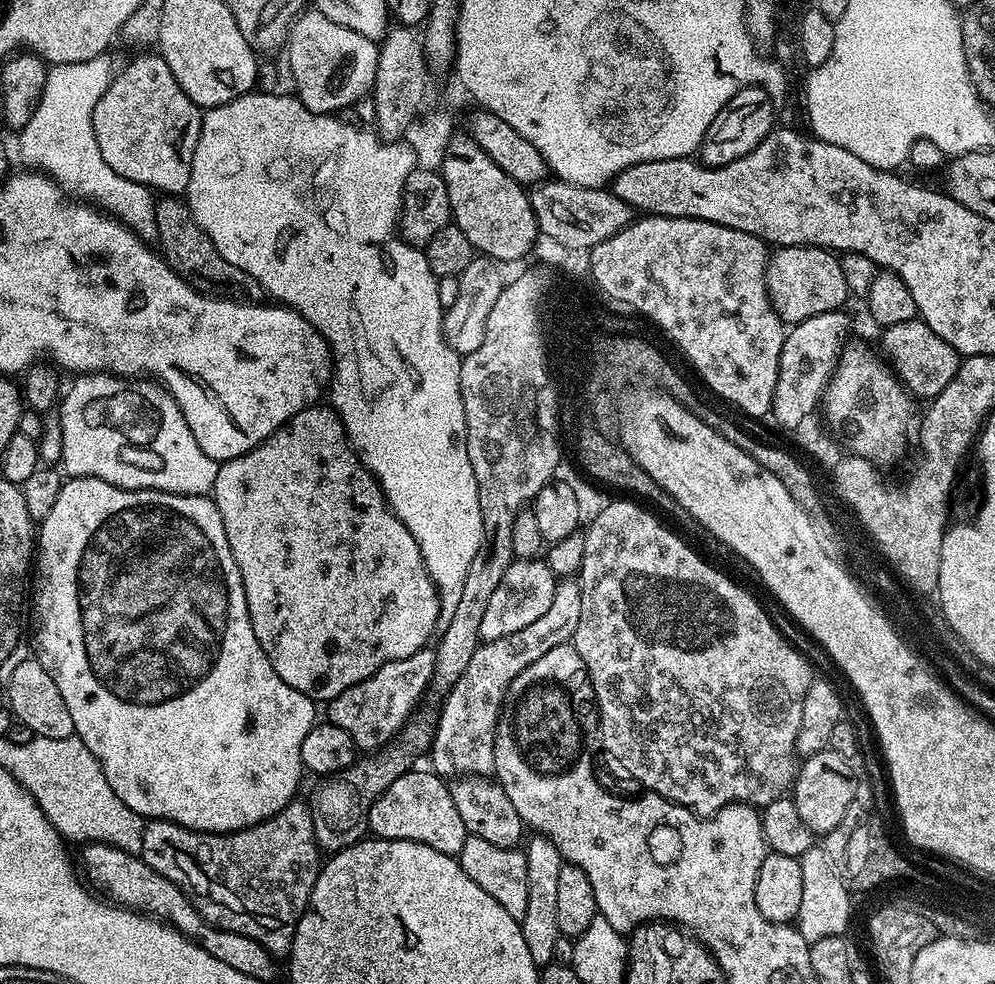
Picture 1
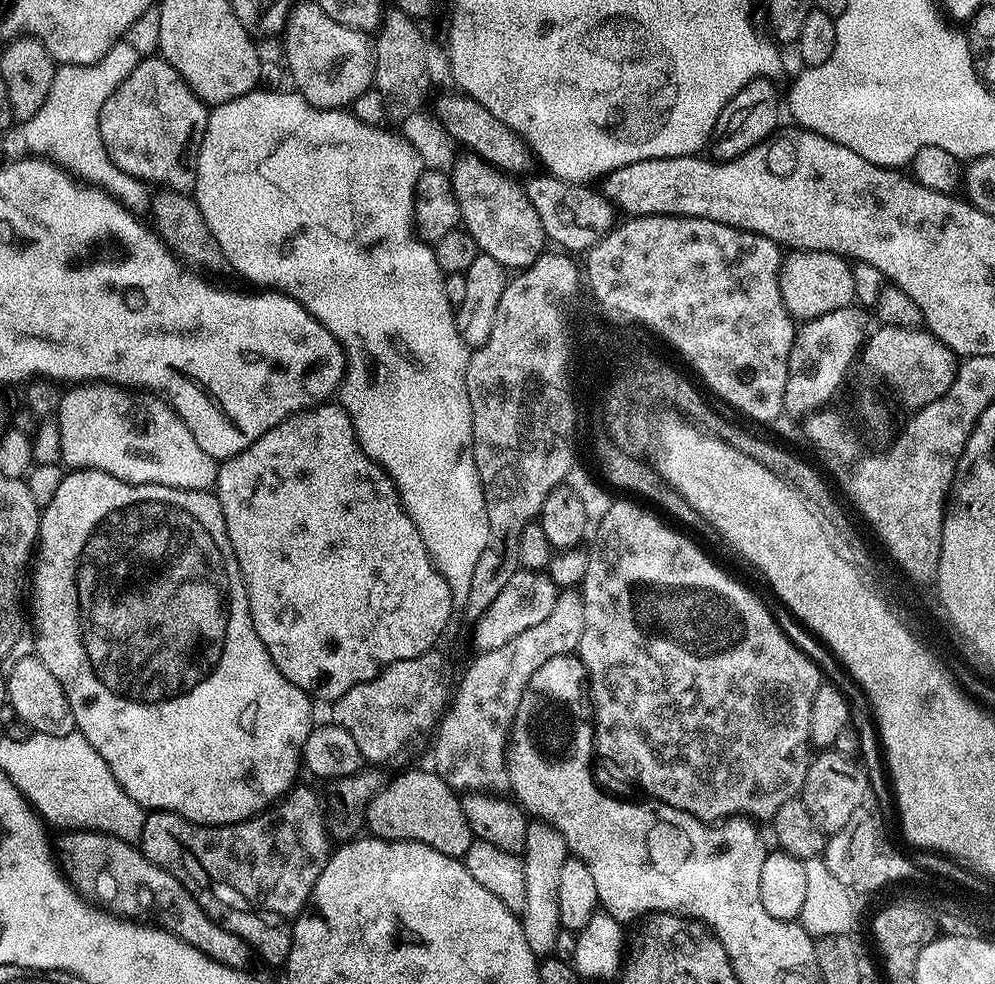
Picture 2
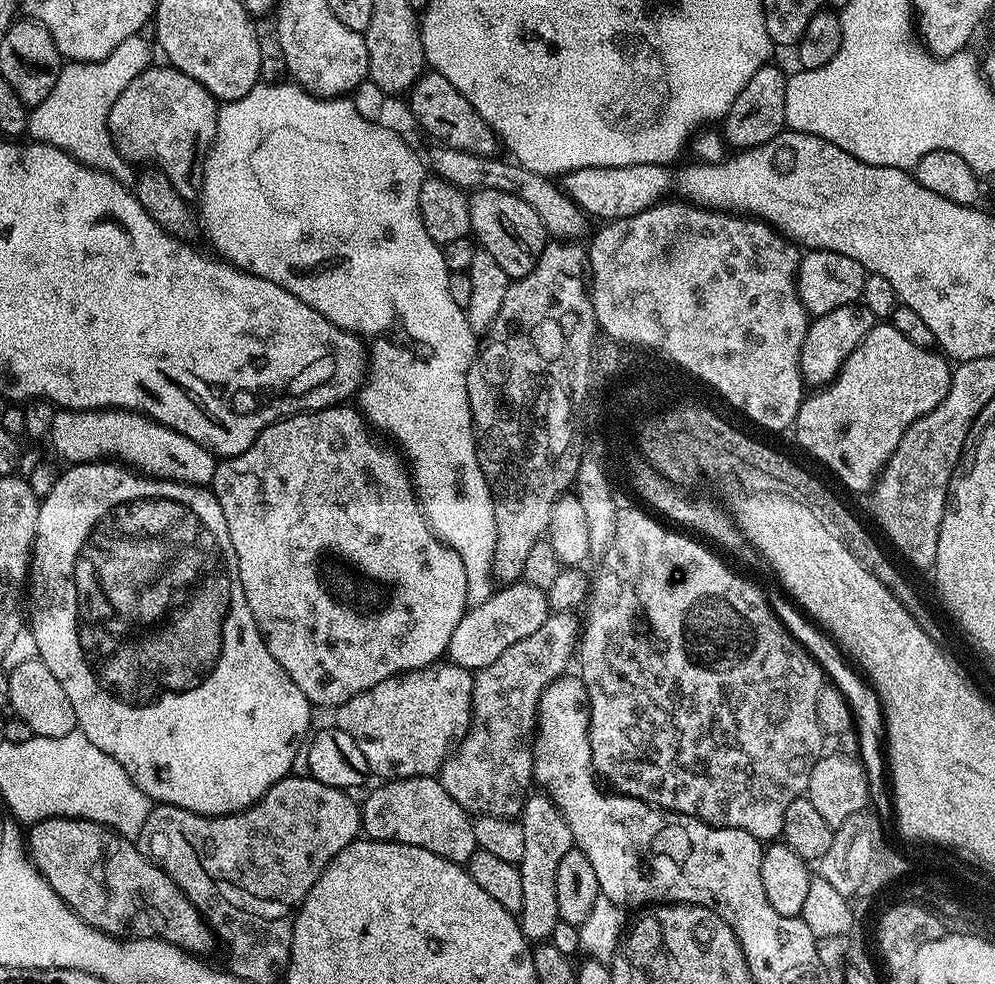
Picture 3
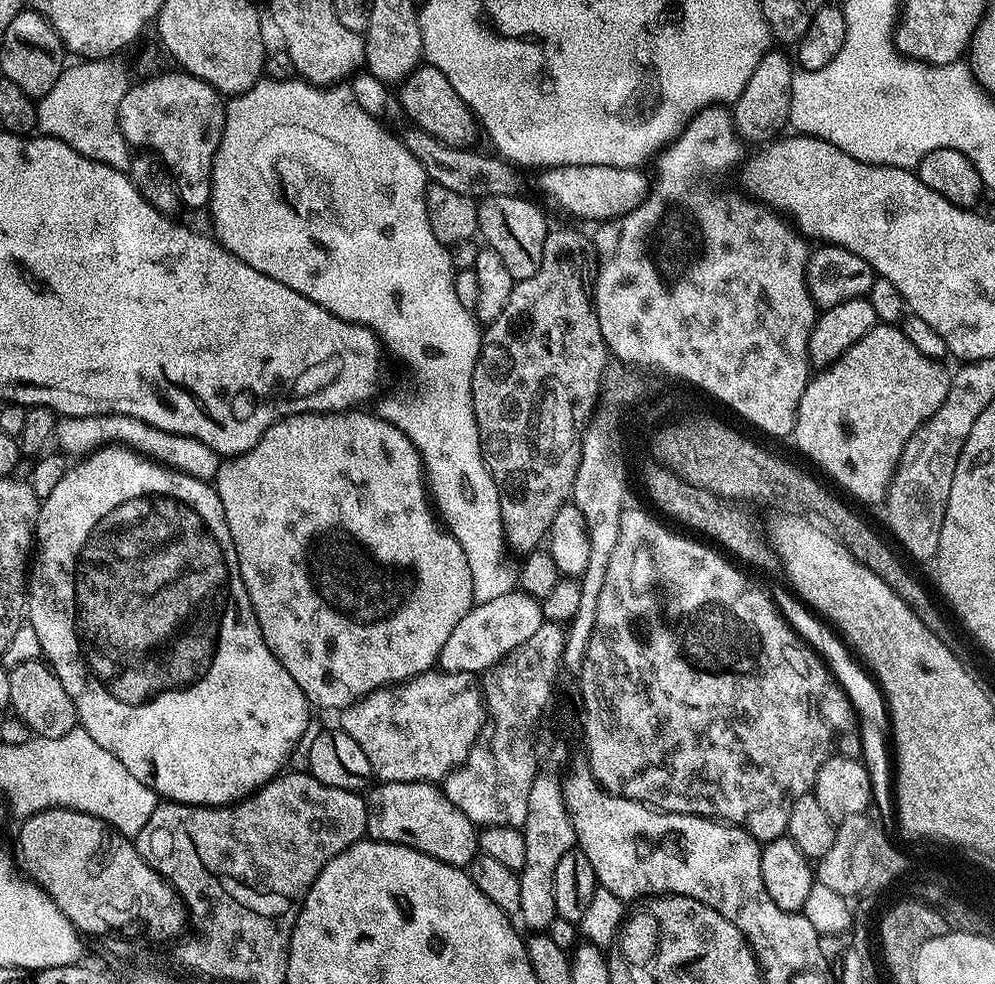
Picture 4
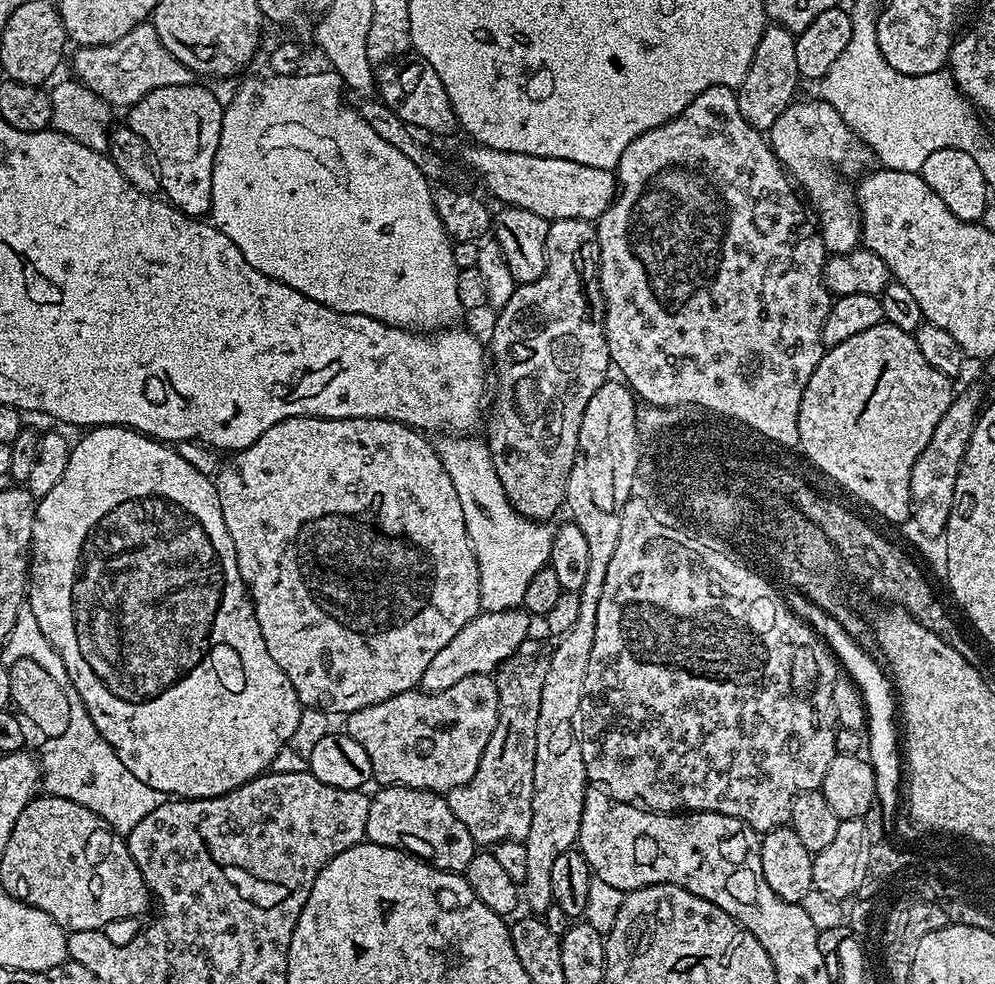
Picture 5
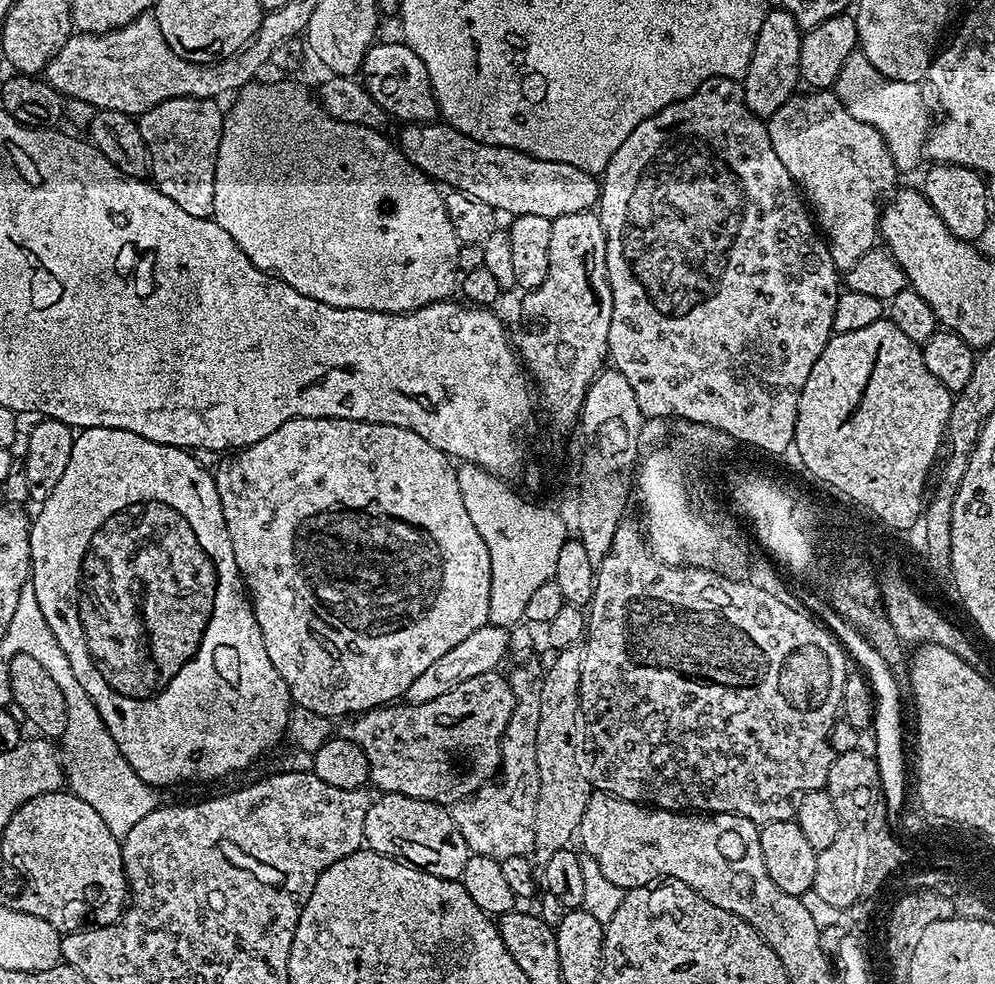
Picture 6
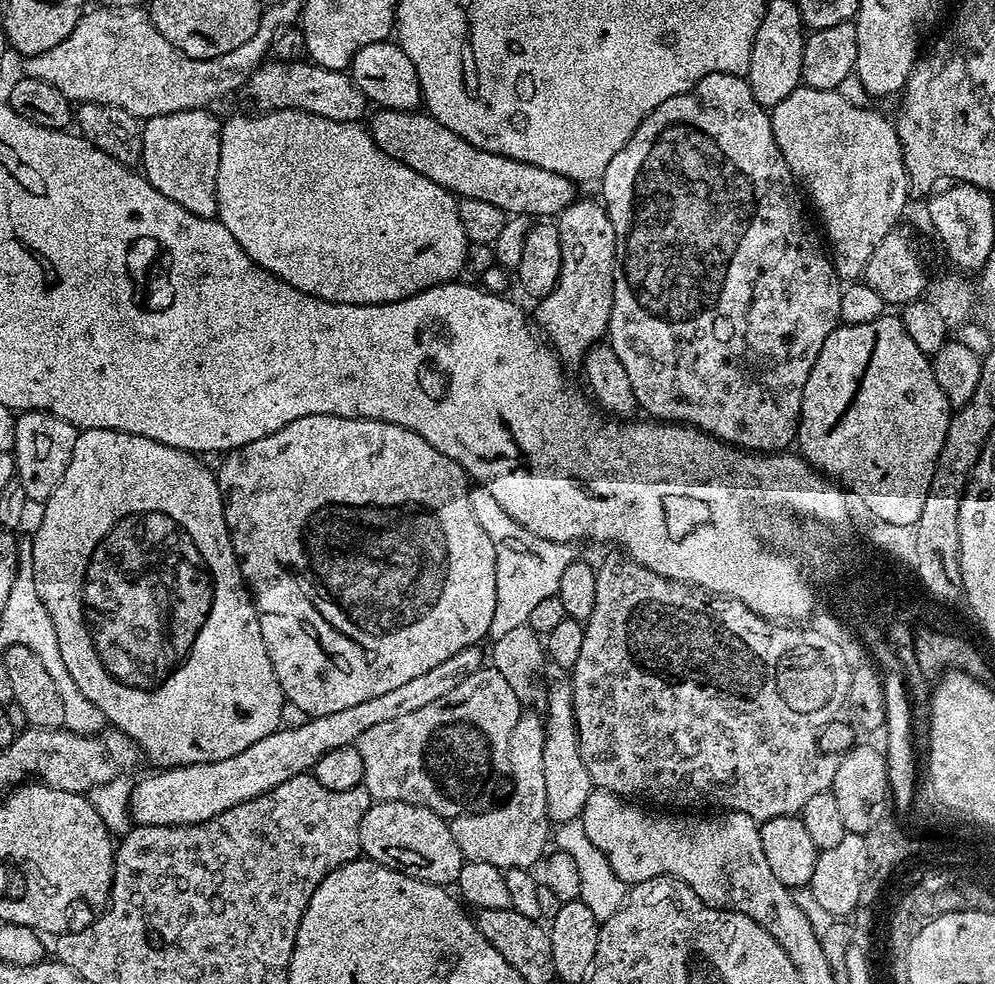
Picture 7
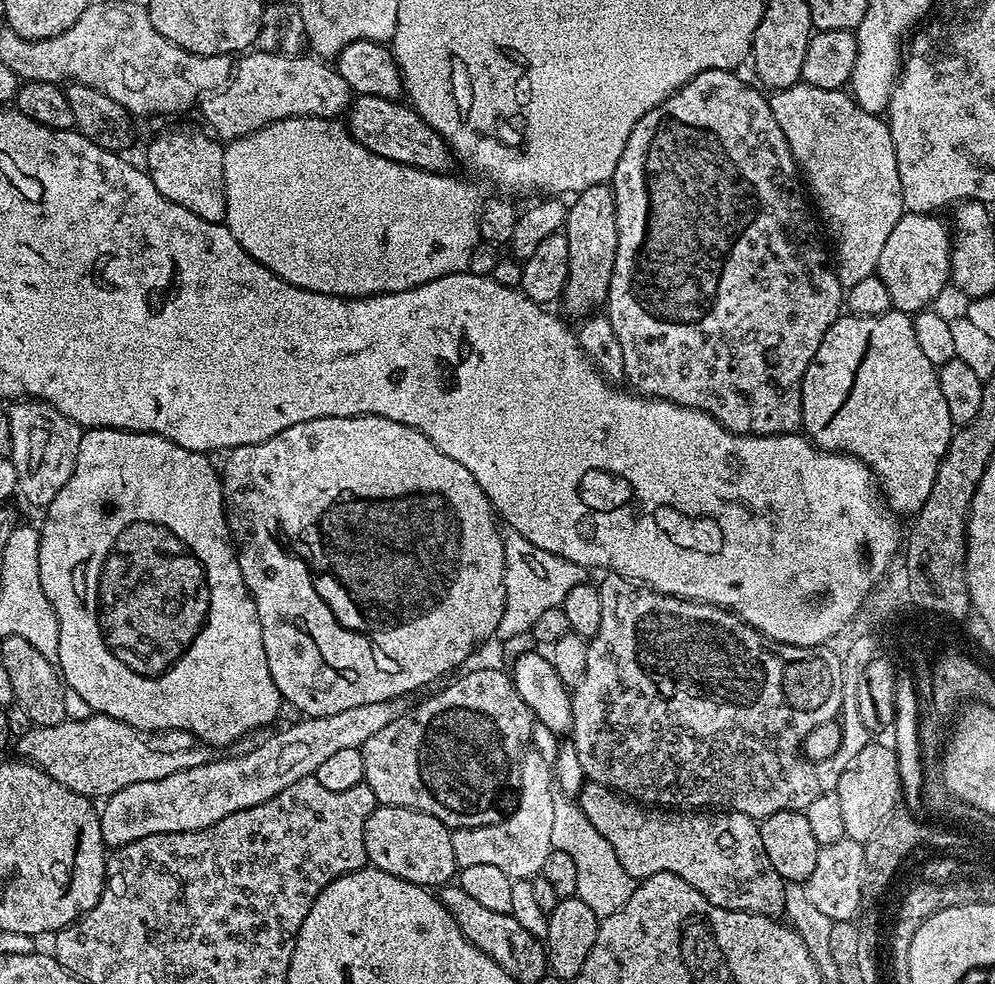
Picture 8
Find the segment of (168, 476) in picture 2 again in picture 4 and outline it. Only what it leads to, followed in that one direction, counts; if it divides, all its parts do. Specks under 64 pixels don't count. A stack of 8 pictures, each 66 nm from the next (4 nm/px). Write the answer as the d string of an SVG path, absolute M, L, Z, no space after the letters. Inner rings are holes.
M62 416L57 419L54 440L57 445L60 443L59 451L64 454L87 454L95 452L101 446L118 444L131 448L149 459L156 459L168 468L176 468L188 476L209 482L215 481L222 459L214 450L210 450L210 446L194 438L158 430L133 416Z

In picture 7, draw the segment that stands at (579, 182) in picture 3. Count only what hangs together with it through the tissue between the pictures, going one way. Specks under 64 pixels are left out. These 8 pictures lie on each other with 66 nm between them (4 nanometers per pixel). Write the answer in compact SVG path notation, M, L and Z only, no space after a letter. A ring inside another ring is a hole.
M380 108L371 113L371 120L372 137L383 152L410 166L410 170L430 178L433 186L453 197L491 202L509 217L529 218L559 217L577 199L577 185L560 172L544 170L542 166L518 162L509 156L470 146L466 138L454 134L454 130L446 130L446 126L429 116L427 111L403 112Z

